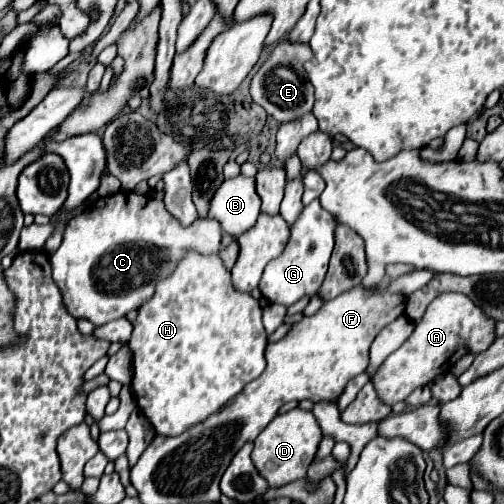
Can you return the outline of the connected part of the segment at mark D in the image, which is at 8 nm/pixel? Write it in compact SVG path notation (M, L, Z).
M291 409L283 415L277 415L265 429L263 433L255 439L253 445L253 465L257 467L259 475L267 479L269 487L283 487L287 483L293 483L297 479L303 479L307 473L307 467L311 465L317 447L323 439L321 427L311 411L303 409Z

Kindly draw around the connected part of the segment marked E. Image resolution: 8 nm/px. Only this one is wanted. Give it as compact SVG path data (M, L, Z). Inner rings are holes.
M281 41L281 43L277 43L273 47L267 61L263 61L261 67L253 73L251 85L249 85L251 99L257 105L261 105L267 111L267 115L271 115L275 121L287 123L287 121L299 119L301 115L305 115L305 113L309 113L313 109L313 103L315 103L313 91L315 89L307 81L307 73L303 69L303 63L307 59L311 59L311 57L313 57L313 53L311 53L309 45Z

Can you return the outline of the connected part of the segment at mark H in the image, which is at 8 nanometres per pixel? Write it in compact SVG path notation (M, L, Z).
M187 251L183 255L183 259L179 261L177 269L169 277L165 277L163 281L159 281L159 285L155 289L155 295L147 303L143 303L141 309L137 309L137 319L133 321L133 335L129 339L129 349L133 353L133 381L131 381L131 387L133 387L133 393L135 393L135 399L137 399L137 409L153 425L153 429L155 429L157 435L175 437L175 435L187 431L189 427L203 423L209 415L217 413L247 383L251 383L253 379L257 379L263 373L263 369L265 369L265 357L263 357L265 345L267 345L267 333L265 333L263 323L261 323L259 301L253 299L253 297L249 297L249 293L241 293L241 291L235 289L235 285L231 281L231 273L225 269L225 265L223 265L223 261L219 259L217 253L213 253L213 255L201 255L201 253L195 253L195 251Z

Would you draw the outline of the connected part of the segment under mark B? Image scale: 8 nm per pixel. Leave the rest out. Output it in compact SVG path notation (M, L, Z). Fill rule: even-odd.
M233 177L225 179L211 199L207 219L215 219L221 231L237 239L241 233L249 231L259 217L259 195L255 191L255 179Z

